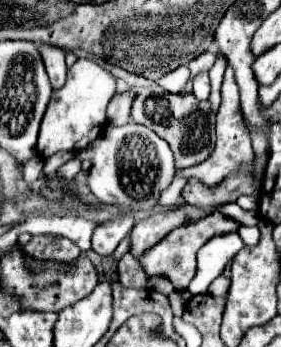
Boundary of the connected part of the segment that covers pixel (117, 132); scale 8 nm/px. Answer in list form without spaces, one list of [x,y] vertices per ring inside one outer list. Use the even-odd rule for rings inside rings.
[[[126,123],[122,127],[106,125],[104,133],[100,133],[100,137],[96,141],[92,141],[92,145],[88,145],[88,149],[76,152],[75,158],[81,161],[85,159],[92,161],[88,185],[100,203],[122,205],[122,207],[128,207],[132,211],[152,211],[156,201],[158,201],[160,191],[172,183],[174,173],[176,173],[174,155],[170,151],[170,147],[152,129],[138,125],[138,123]]]

